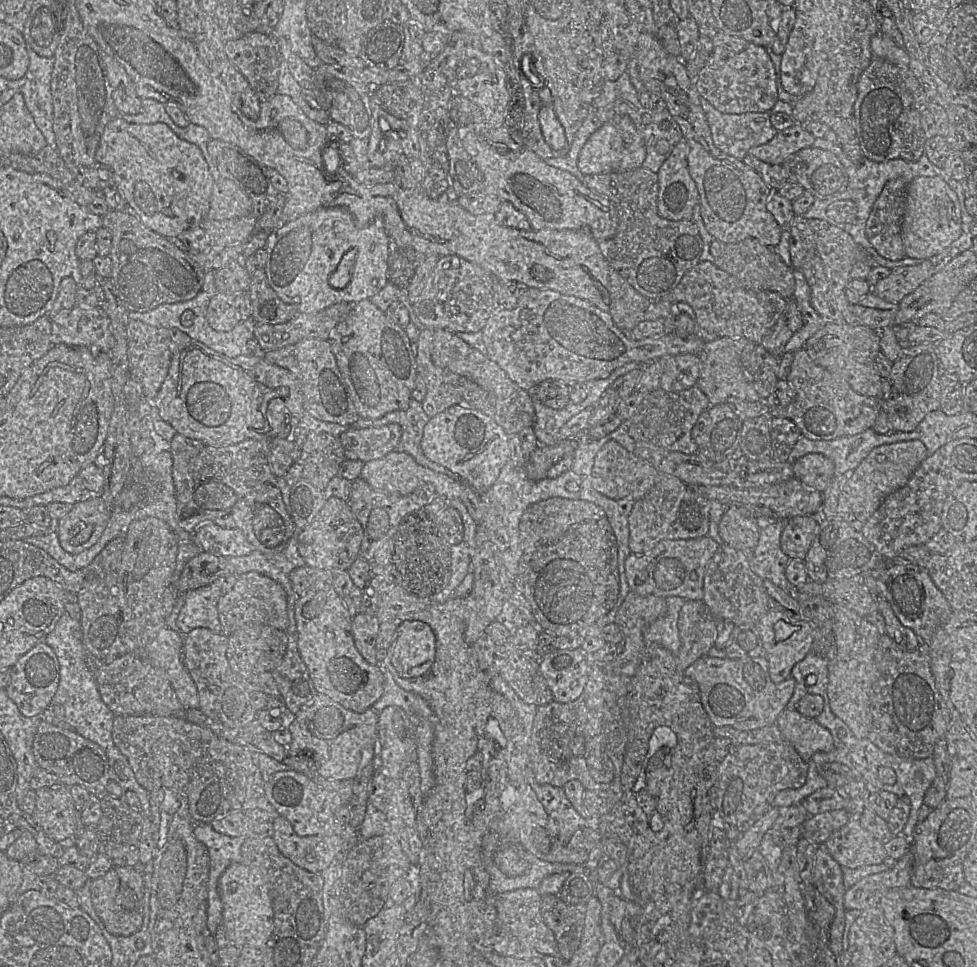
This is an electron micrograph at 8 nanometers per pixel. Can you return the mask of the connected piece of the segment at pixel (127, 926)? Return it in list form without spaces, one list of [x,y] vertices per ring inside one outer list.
[[[115,866],[105,875],[91,879],[92,902],[107,930],[115,936],[130,937],[141,924],[144,884],[142,875],[134,867]]]

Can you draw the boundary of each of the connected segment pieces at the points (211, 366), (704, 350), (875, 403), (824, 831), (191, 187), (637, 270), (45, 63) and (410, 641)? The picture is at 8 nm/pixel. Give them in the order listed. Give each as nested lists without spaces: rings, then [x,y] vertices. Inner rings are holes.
[[[193,340],[178,346],[172,353],[152,394],[151,406],[175,434],[208,446],[228,446],[249,439],[272,439],[295,426],[301,413],[298,388],[288,371],[270,363],[263,355],[229,358]]]
[[[718,335],[716,339],[703,343],[699,351],[700,374],[696,386],[710,405],[725,403],[729,397],[762,403],[761,395],[749,384],[741,371],[741,357],[749,343],[744,337],[728,335]]]
[[[803,345],[790,351],[790,363],[786,374],[795,389],[795,400],[789,405],[779,405],[774,410],[768,410],[769,417],[781,417],[790,420],[797,428],[800,436],[812,440],[829,440],[836,437],[857,434],[870,430],[878,413],[882,410],[880,397],[866,397],[848,387],[843,381],[814,362]]]
[[[834,808],[809,814],[802,824],[802,835],[814,842],[822,842],[829,833],[843,824],[849,817],[846,808]]]
[[[115,116],[107,122],[102,132],[97,158],[111,170],[113,186],[123,195],[128,208],[154,233],[176,239],[184,230],[201,226],[216,178],[201,148],[179,136],[169,125],[161,122],[136,124]]]
[[[640,166],[618,173],[584,175],[582,181],[586,186],[607,196],[616,206],[617,229],[612,236],[599,240],[605,260],[644,295],[651,298],[667,297],[676,288],[683,275],[699,260],[701,245],[695,222],[692,219],[667,220],[659,214],[656,172],[647,167]]]
[[[29,48],[29,65],[26,71],[14,82],[14,88],[26,98],[34,114],[47,145],[57,148],[55,132],[56,107],[54,103],[53,82],[55,55],[46,55]]]
[[[403,619],[388,640],[388,655],[402,676],[420,676],[434,659],[434,636],[425,621]]]

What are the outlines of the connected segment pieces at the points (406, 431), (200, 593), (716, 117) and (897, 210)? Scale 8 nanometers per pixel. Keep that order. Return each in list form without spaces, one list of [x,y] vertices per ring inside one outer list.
[[[408,400],[397,412],[388,413],[377,419],[370,419],[375,425],[396,426],[400,431],[400,441],[395,452],[409,456],[415,463],[430,470],[449,471],[433,464],[423,454],[419,438],[428,417],[423,413],[419,402]]]
[[[223,577],[217,578],[209,586],[191,592],[179,610],[176,626],[182,636],[196,629],[208,629],[215,634],[226,635],[218,614],[218,601]]]
[[[700,99],[700,110],[705,120],[711,141],[721,153],[741,159],[749,150],[772,139],[777,130],[770,124],[770,114],[785,113],[789,115],[791,100],[776,99],[769,111],[751,113],[727,113],[715,109],[705,100]]]
[[[913,179],[889,180],[877,195],[868,216],[866,230],[870,241],[882,254],[892,259],[908,256],[902,236],[902,221]]]

